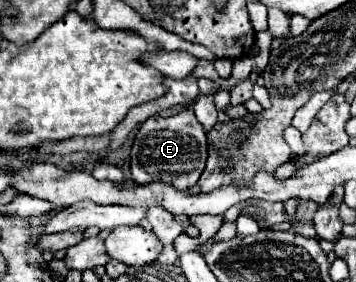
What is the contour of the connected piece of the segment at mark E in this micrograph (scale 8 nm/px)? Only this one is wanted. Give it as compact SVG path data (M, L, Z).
M187 106L175 116L161 118L161 116L151 116L147 118L133 142L131 148L131 180L137 186L153 184L153 182L163 182L173 186L175 190L187 190L197 184L207 160L207 138L203 126L197 122L193 108Z

